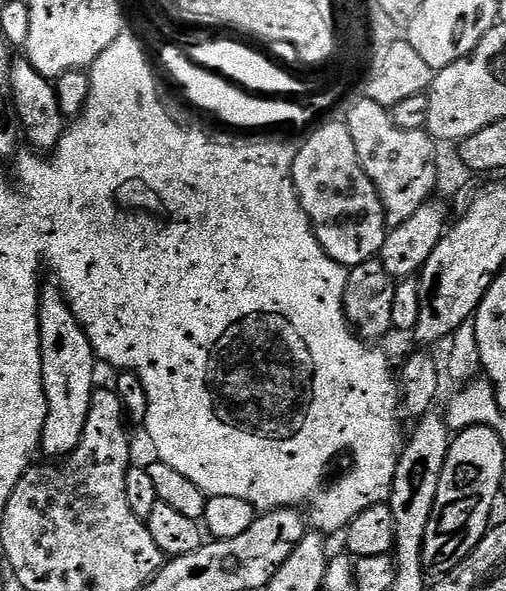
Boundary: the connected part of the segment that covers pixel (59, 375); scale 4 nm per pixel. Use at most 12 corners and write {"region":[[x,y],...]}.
{"region":[[55,284],[41,288],[40,449],[70,454],[98,358]]}

